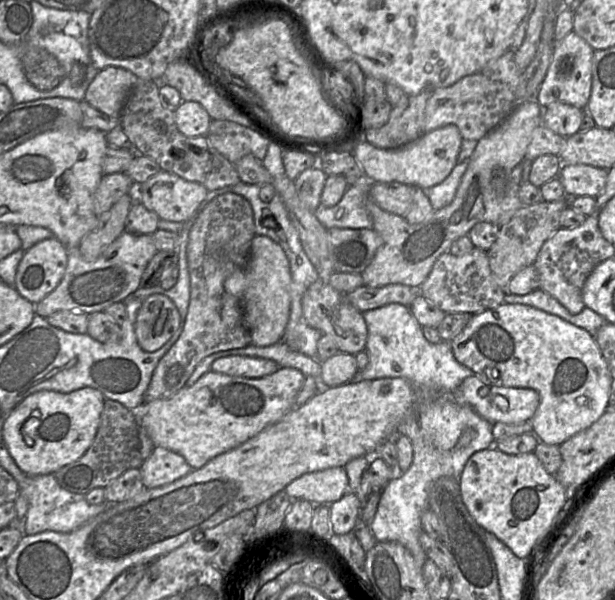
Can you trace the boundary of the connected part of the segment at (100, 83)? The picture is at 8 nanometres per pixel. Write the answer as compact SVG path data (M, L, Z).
M106 67L89 84L84 100L96 110L120 118L124 104L139 79L127 69Z

